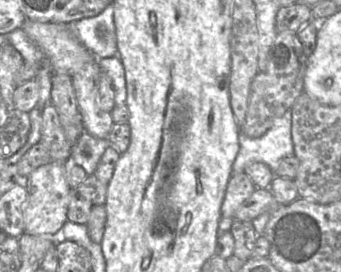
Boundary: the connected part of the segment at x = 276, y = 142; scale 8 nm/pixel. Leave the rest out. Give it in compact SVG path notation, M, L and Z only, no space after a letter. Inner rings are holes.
M288 109L261 137L251 138L239 131L239 151L232 175L244 172L244 168L254 162L262 162L274 172L281 159L294 155L291 126L292 111Z

